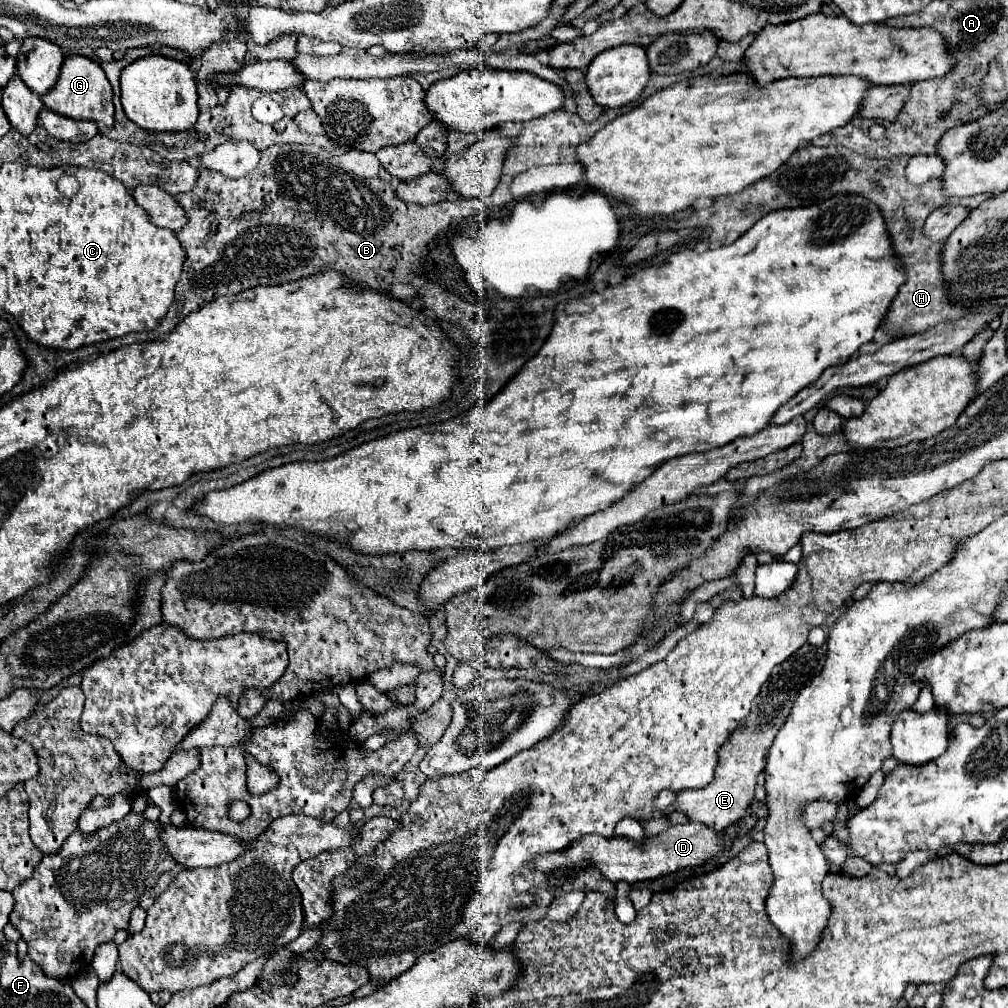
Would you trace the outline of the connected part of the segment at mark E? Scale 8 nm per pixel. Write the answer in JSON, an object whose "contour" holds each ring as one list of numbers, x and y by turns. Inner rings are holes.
{"contour":[[805,643,799,651,795,651,789,659,785,659,781,665,777,665,769,677,769,681,761,687,759,695,753,701,751,713,747,719,733,731,729,741,721,747,719,751,719,765,715,769,713,781,703,787,703,789,693,789,693,791,683,791,677,795,675,805,679,811,687,813,691,821,699,821,707,825,713,831,723,831,727,825,735,823,737,819,743,817,745,809,751,805,755,797,755,785,757,785,757,775,765,769,765,759,767,751,785,723,791,703,797,697,797,693,821,671,825,663,827,647,813,647]]}

